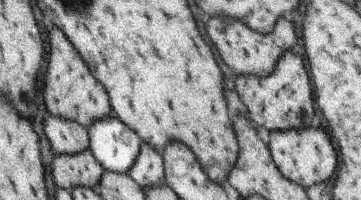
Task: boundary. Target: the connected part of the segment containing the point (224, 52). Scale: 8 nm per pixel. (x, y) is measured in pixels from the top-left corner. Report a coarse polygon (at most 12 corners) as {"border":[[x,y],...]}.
{"border":[[212,18],[210,40],[238,74],[268,76],[284,50],[298,49],[280,18],[256,34],[234,18]]}

